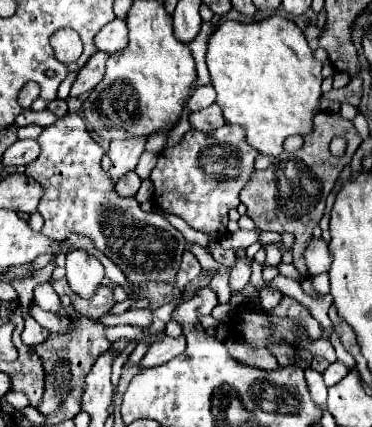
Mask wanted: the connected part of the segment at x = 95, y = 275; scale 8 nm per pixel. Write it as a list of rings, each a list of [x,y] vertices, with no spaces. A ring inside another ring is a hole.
[[[73,250],[71,254],[67,254],[65,268],[67,268],[67,282],[71,290],[79,298],[93,298],[95,288],[99,288],[105,276],[103,264],[95,256],[87,254],[85,250]]]

